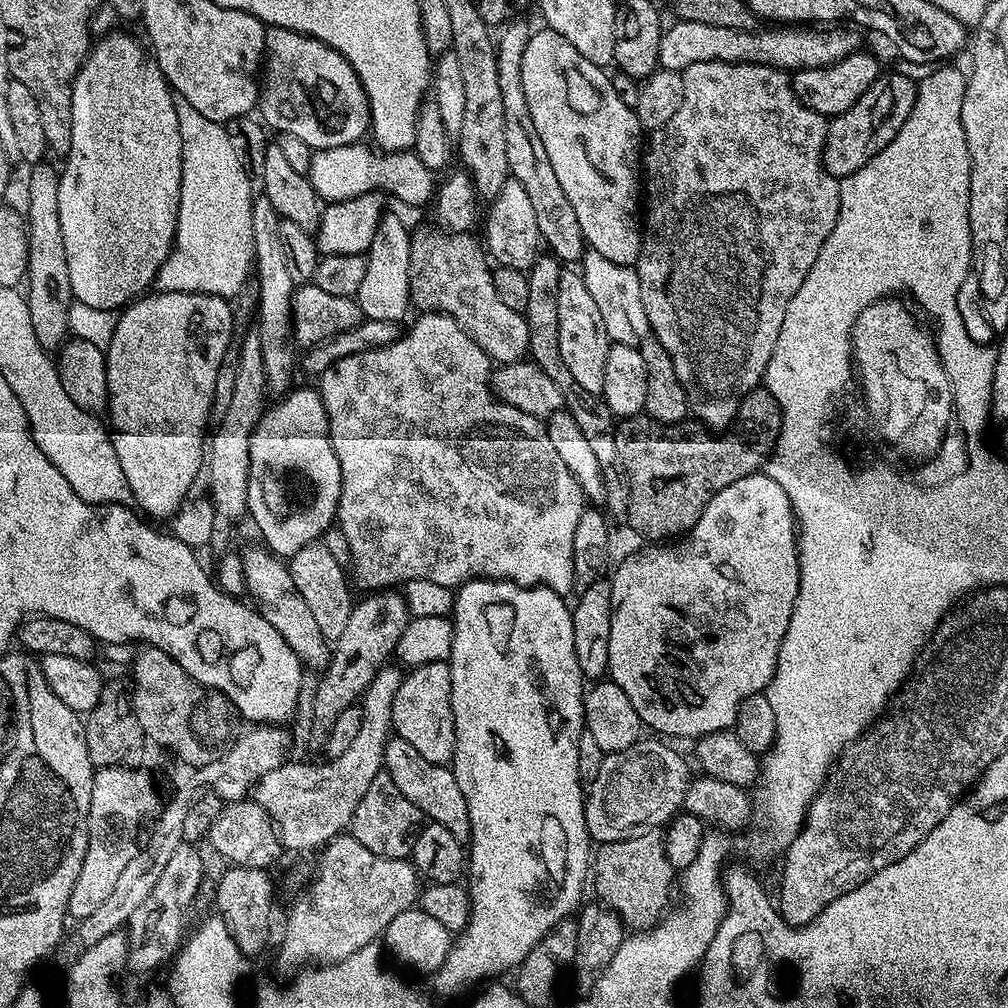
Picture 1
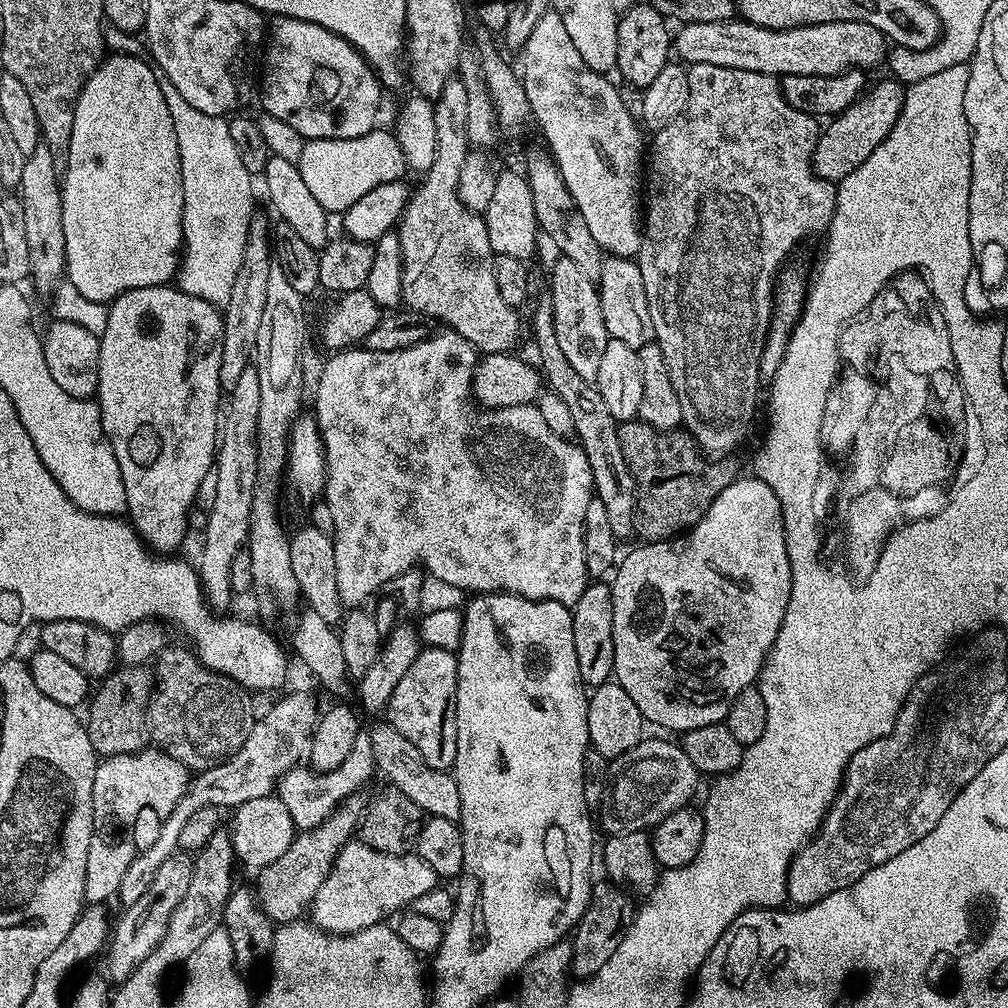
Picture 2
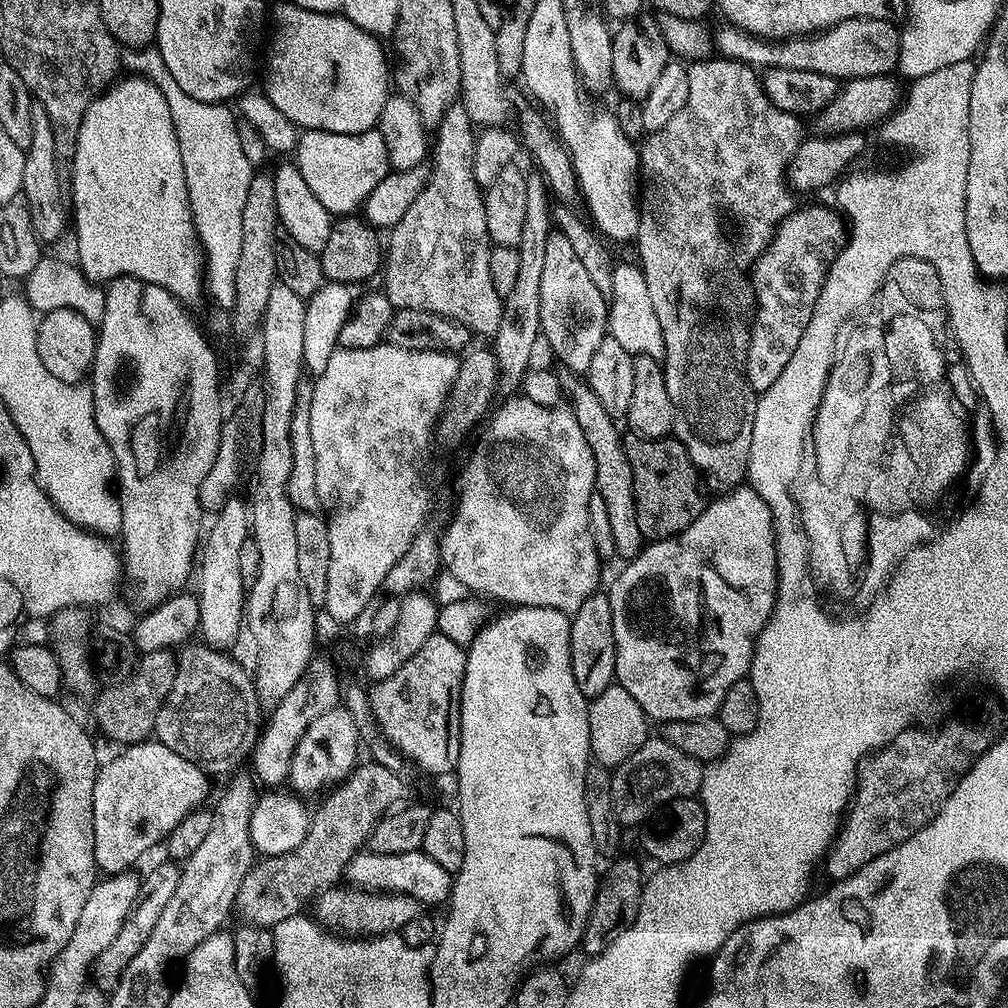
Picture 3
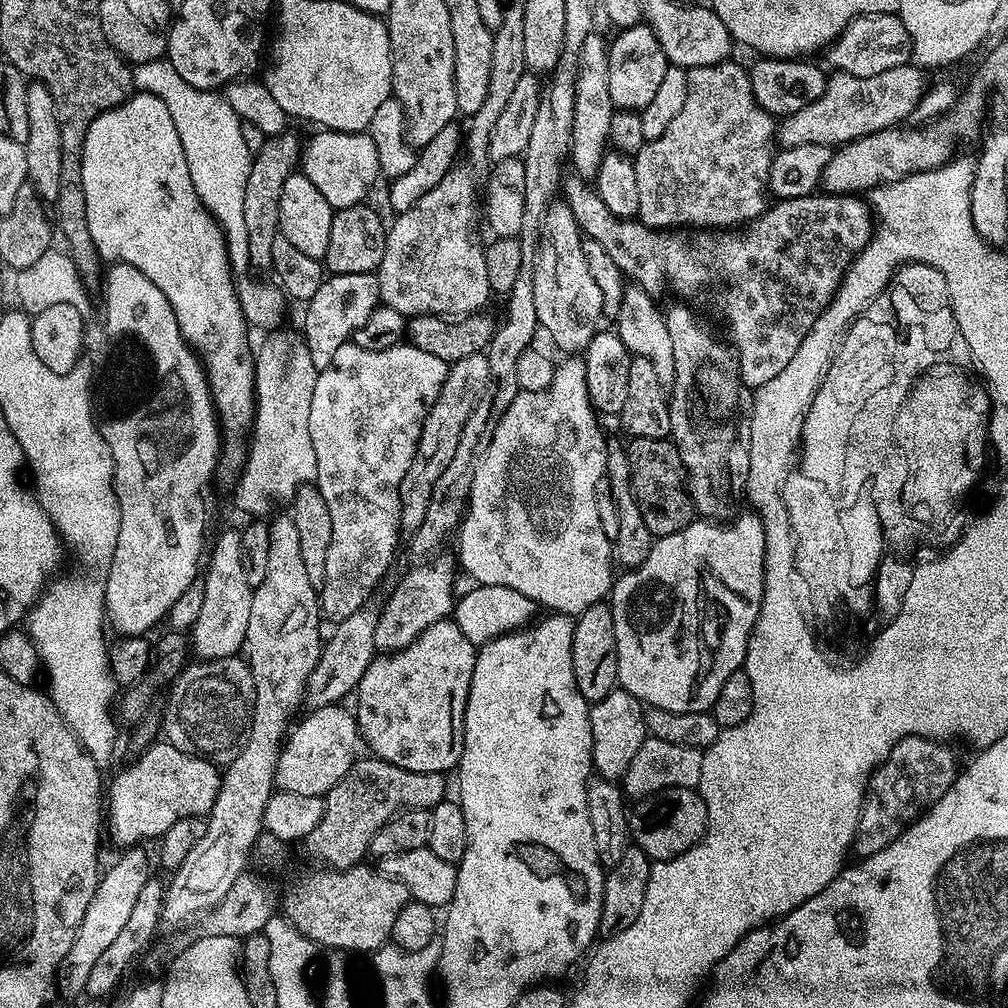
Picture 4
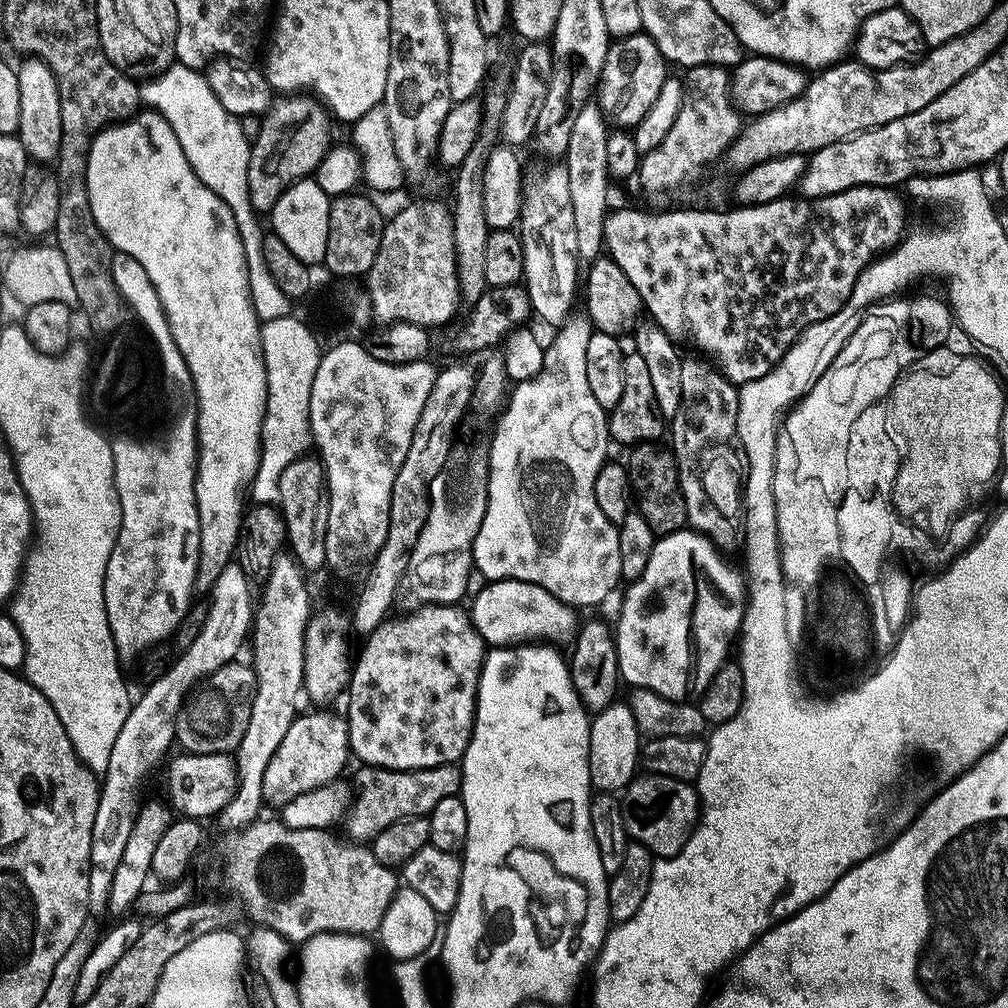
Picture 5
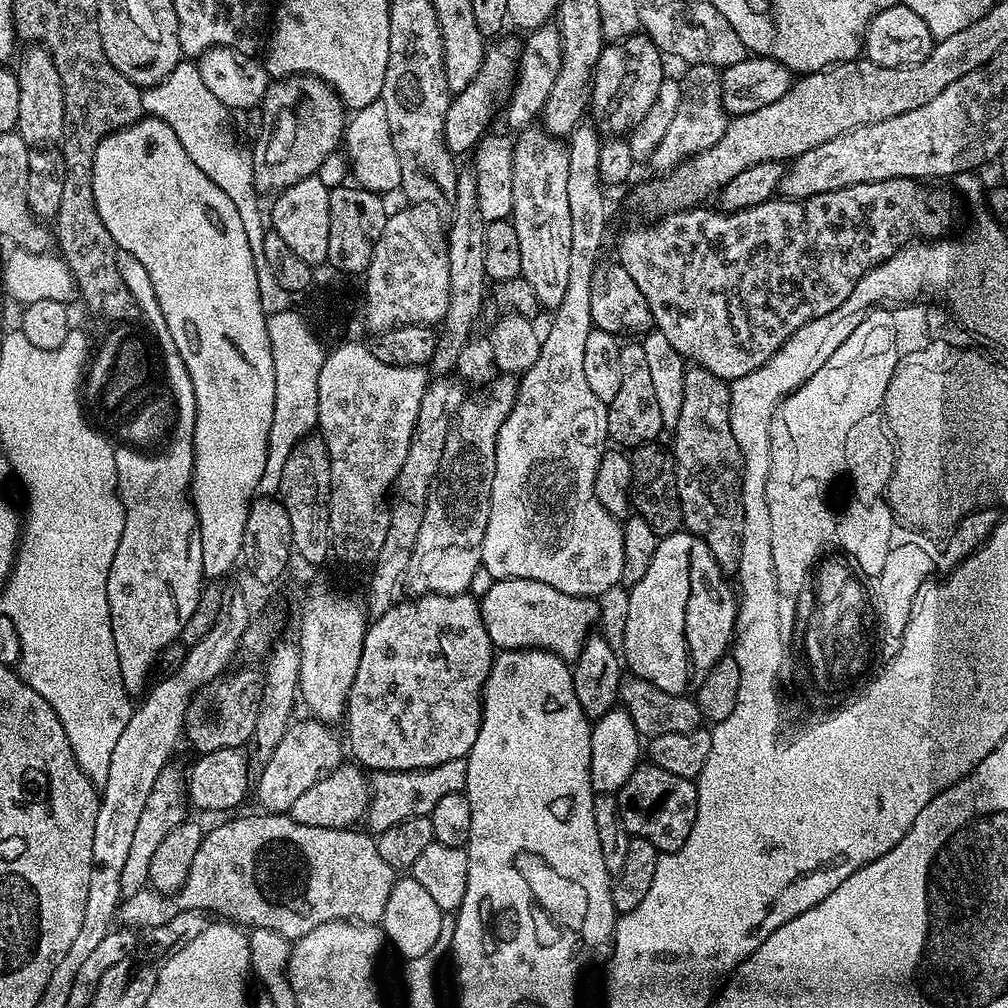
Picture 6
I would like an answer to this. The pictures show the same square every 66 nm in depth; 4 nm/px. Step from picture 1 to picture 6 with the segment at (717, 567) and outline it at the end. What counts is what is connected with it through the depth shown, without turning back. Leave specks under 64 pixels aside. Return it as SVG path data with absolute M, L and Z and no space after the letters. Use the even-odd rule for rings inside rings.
M687 530L663 537L654 554L654 562L650 562L650 570L646 570L646 578L631 585L628 613L624 616L622 656L627 667L628 664L632 667L631 675L639 676L640 679L658 686L658 690L666 690L675 696L685 695L689 691L687 688L691 689L694 681L703 678L711 670L712 664L718 662L720 657L729 651L736 631L737 597L728 596L723 600L720 591L723 590L724 584L719 580L721 577L717 569L704 566L702 586L706 588L706 596L712 604L712 614L704 618L710 618L708 624L722 622L722 626L700 626L700 632L688 638L688 614L692 598L696 594L694 569L700 564L699 560L696 560L694 546L696 547L695 537Z

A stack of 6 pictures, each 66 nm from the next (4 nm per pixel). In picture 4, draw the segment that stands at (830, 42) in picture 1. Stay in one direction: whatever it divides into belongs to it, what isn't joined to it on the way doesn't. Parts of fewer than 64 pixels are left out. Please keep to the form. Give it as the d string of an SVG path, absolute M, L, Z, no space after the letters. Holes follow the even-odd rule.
M897 13L859 16L847 24L824 55L835 71L854 74L856 77L873 77L882 70L907 63L911 57L911 44L908 42L905 24Z

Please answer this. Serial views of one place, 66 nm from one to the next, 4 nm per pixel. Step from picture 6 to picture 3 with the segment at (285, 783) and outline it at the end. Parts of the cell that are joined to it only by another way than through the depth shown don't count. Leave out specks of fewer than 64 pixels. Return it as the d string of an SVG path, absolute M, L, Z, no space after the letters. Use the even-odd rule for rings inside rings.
M342 706L326 710L326 714L310 722L310 730L306 730L302 742L294 750L287 783L296 794L316 792L319 788L335 786L352 773L358 763L356 755L359 752L362 752L362 741L360 731L354 726L354 718L350 718L348 711Z

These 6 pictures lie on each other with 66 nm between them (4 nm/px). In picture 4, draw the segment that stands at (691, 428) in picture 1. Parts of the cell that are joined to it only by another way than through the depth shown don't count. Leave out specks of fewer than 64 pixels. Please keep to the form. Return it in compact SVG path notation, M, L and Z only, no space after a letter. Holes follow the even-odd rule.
M633 436L627 441L626 451L632 475L632 493L652 537L669 536L692 523L694 509L692 497L688 494L688 474L671 439Z

